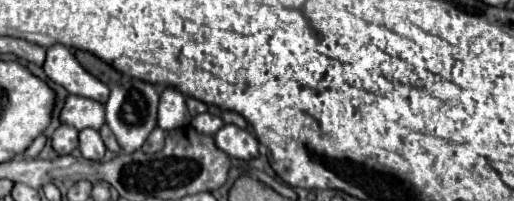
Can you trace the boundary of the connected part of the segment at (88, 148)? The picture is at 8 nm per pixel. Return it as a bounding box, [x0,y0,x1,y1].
[80,128,104,162]

